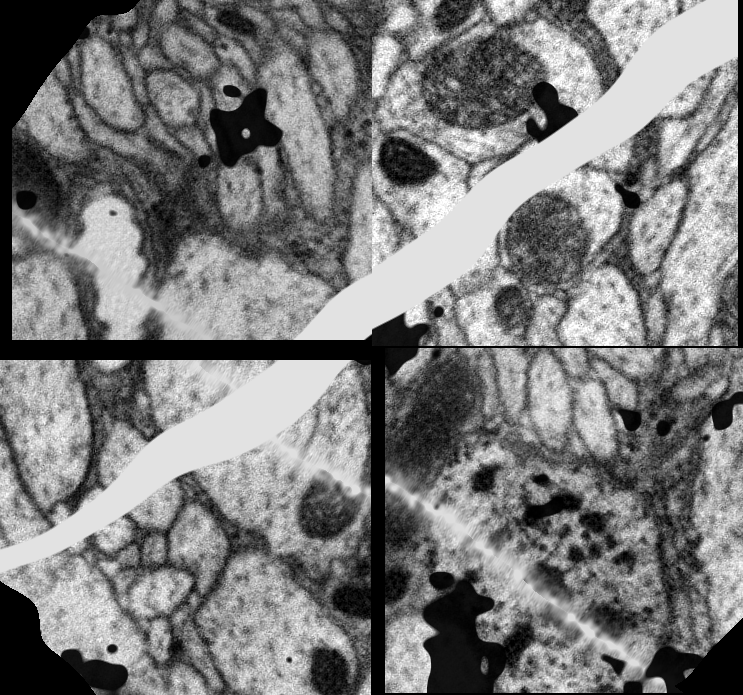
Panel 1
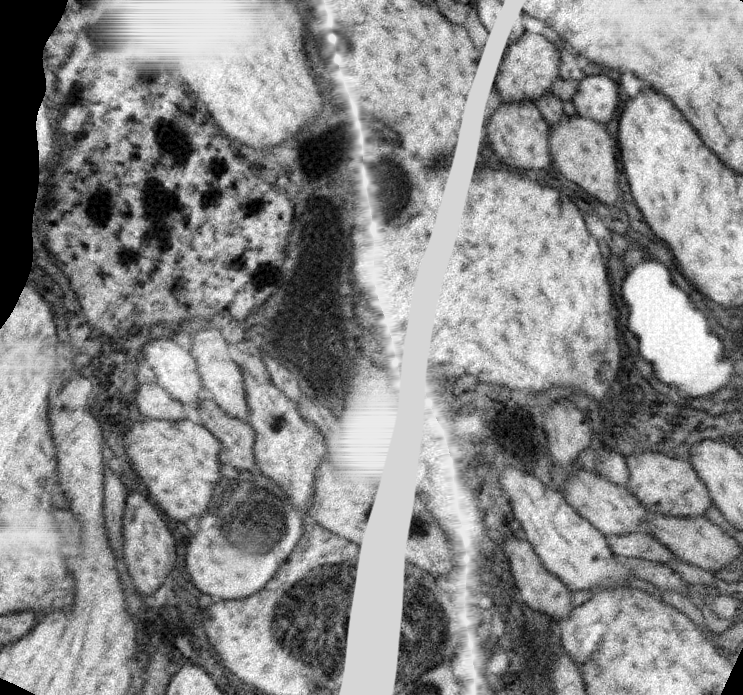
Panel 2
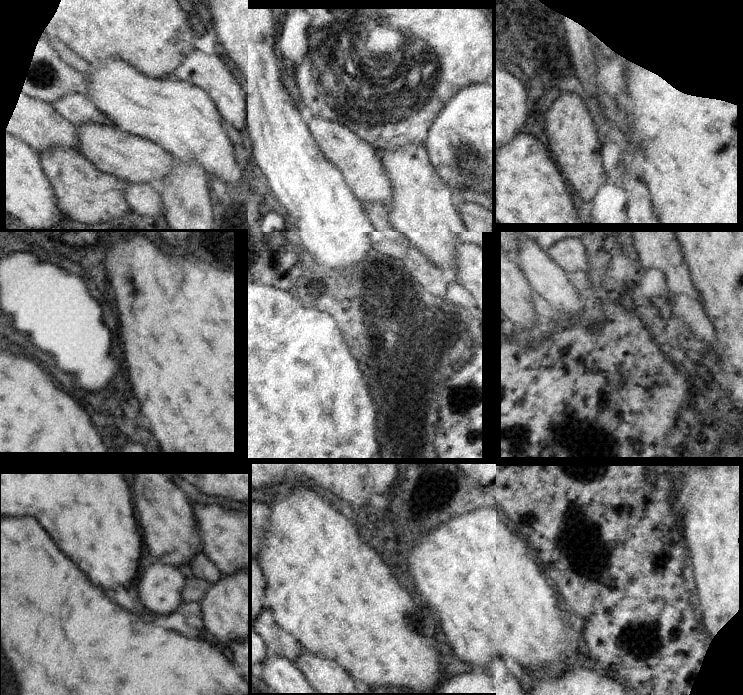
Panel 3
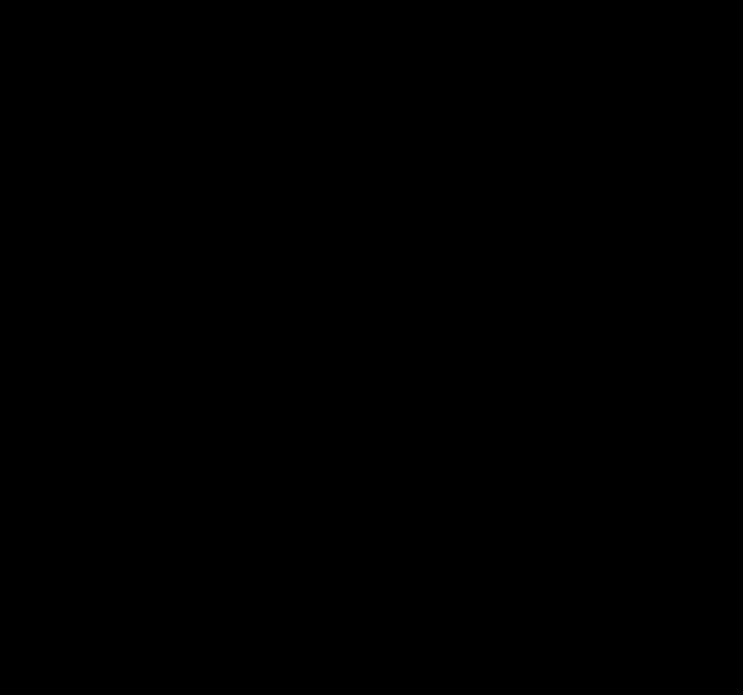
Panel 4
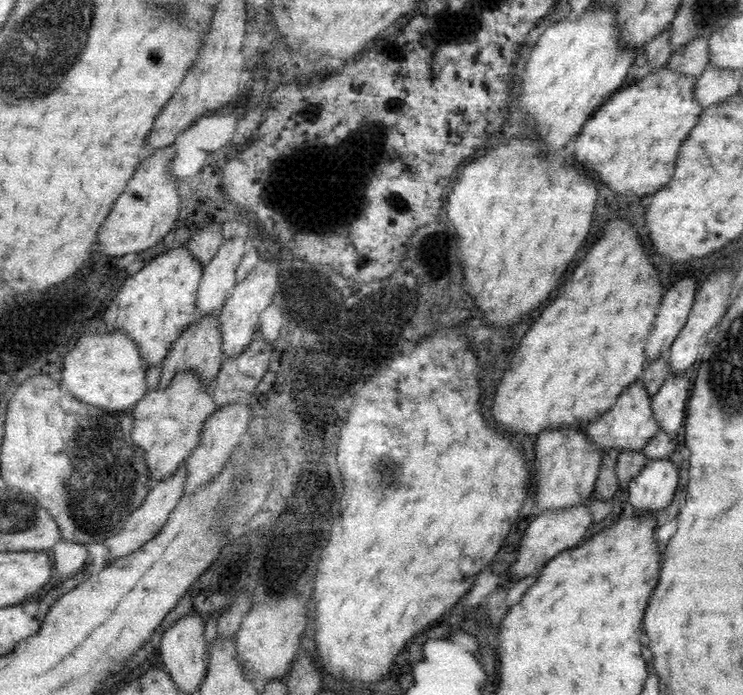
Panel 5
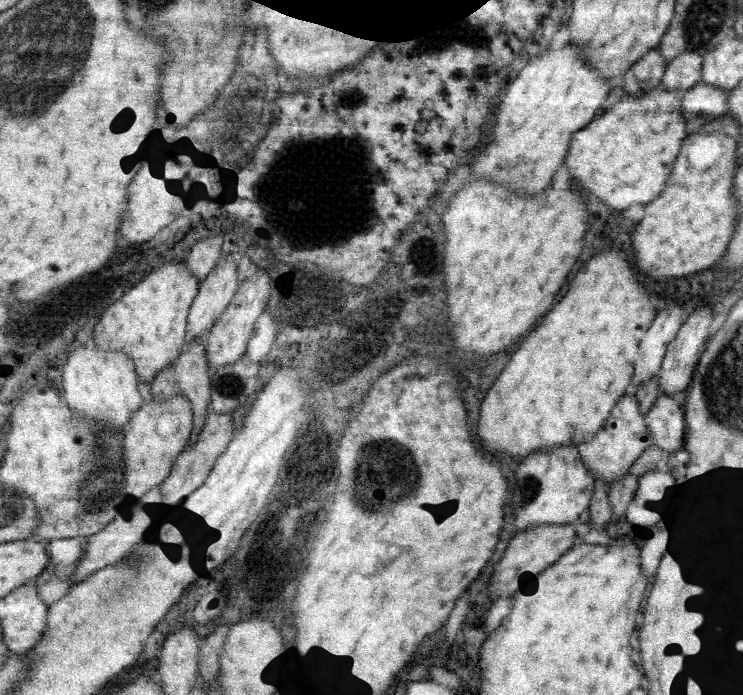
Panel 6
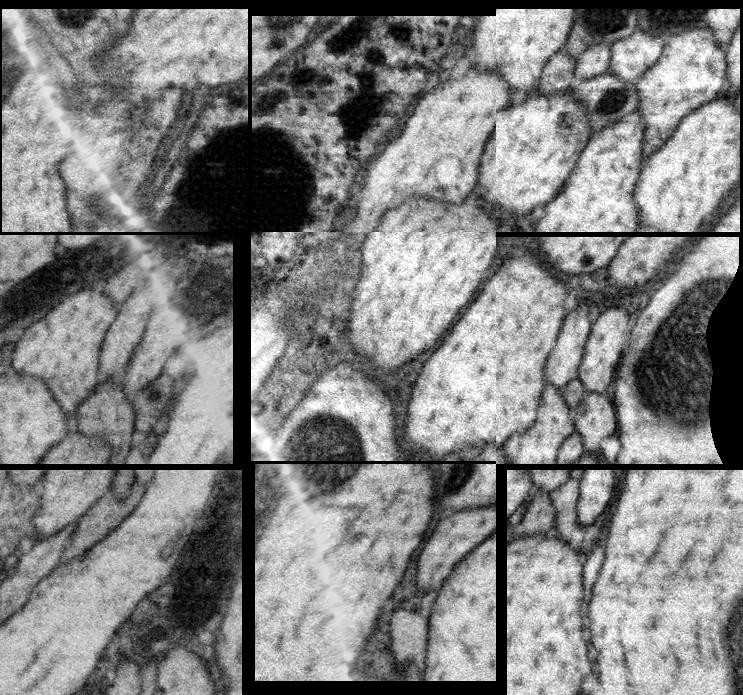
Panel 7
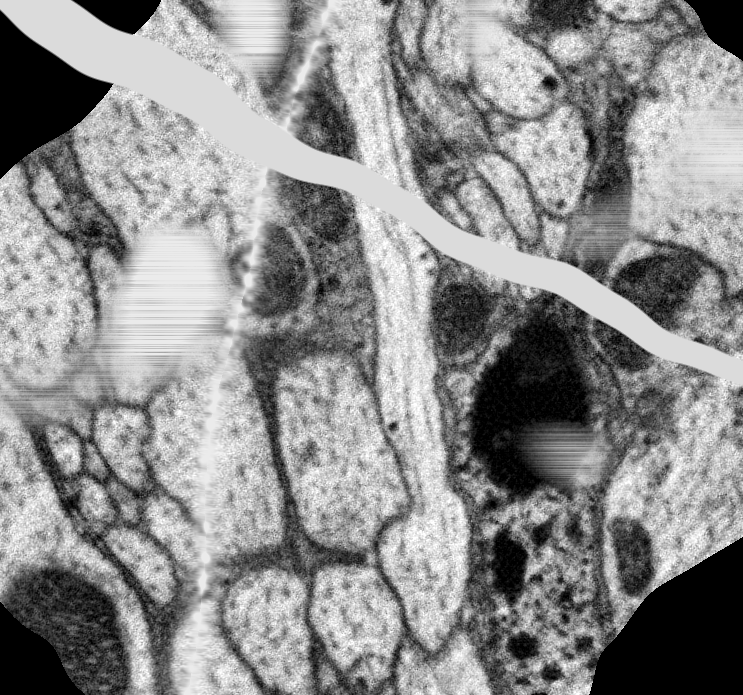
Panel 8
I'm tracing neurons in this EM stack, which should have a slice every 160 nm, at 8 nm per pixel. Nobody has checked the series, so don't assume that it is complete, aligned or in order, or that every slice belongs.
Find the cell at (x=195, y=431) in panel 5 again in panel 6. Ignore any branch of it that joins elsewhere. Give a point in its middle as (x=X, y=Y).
(x=160, y=431)

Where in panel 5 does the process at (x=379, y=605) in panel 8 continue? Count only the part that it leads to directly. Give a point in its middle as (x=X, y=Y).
(x=632, y=143)

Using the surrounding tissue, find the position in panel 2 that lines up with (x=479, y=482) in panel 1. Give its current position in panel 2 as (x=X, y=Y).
(x=240, y=248)

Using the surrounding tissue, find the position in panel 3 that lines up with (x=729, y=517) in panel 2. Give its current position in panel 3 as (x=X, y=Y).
(x=37, y=172)

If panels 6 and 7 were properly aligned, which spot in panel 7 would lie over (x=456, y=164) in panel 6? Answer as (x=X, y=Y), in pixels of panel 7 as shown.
(x=388, y=155)

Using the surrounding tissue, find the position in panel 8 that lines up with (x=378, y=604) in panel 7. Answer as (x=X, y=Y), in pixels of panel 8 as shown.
(x=119, y=232)

